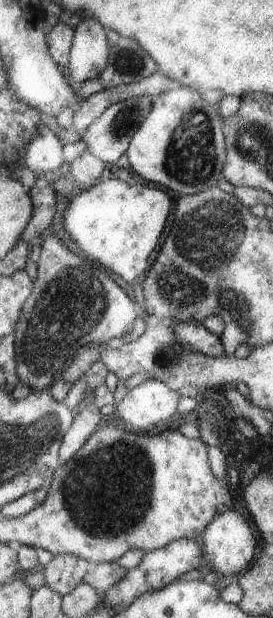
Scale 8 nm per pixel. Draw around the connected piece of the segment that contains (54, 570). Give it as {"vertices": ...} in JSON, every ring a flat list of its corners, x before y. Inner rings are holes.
{"vertices":[[56,553,43,566,44,585,64,596,70,592,90,568,90,562,70,553]]}

